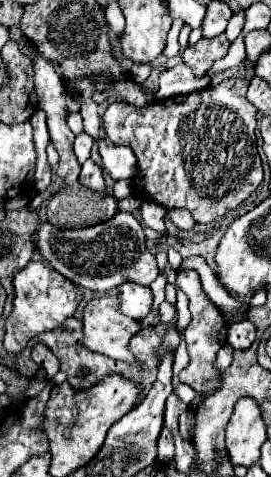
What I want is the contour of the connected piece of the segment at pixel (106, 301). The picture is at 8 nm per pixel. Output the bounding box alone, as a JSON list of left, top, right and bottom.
[82,295,140,363]

